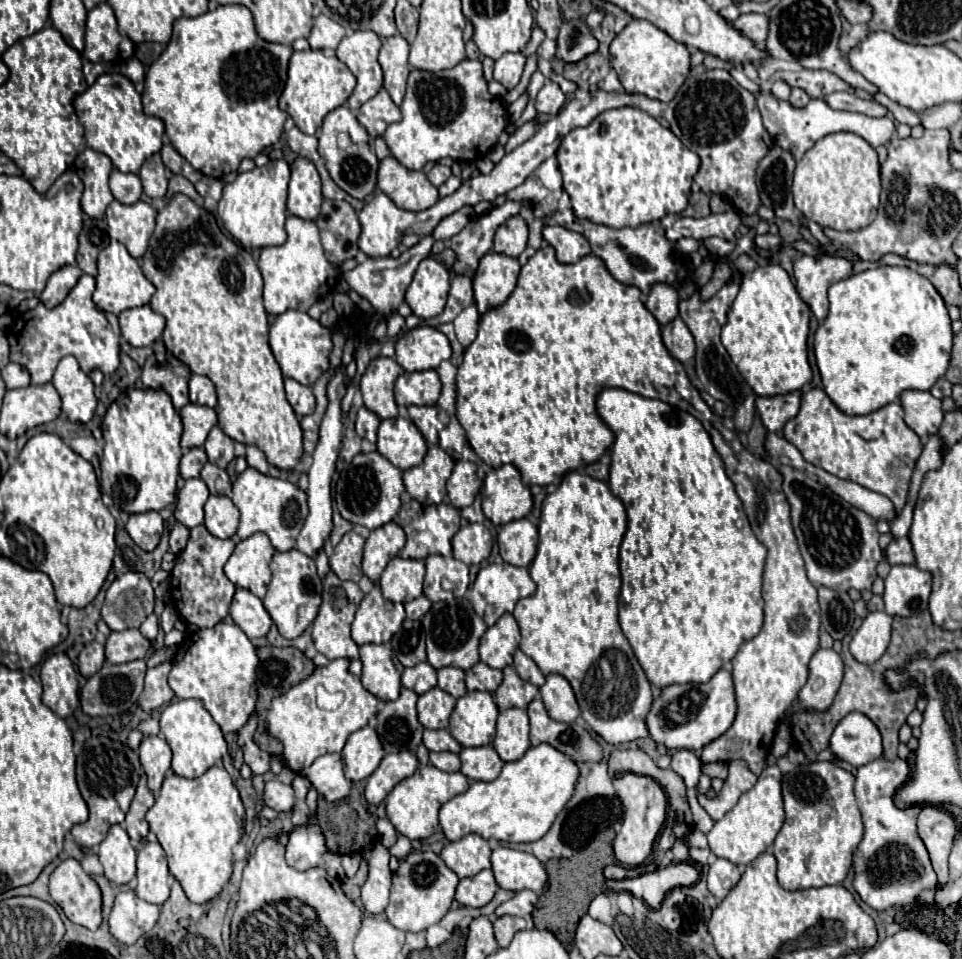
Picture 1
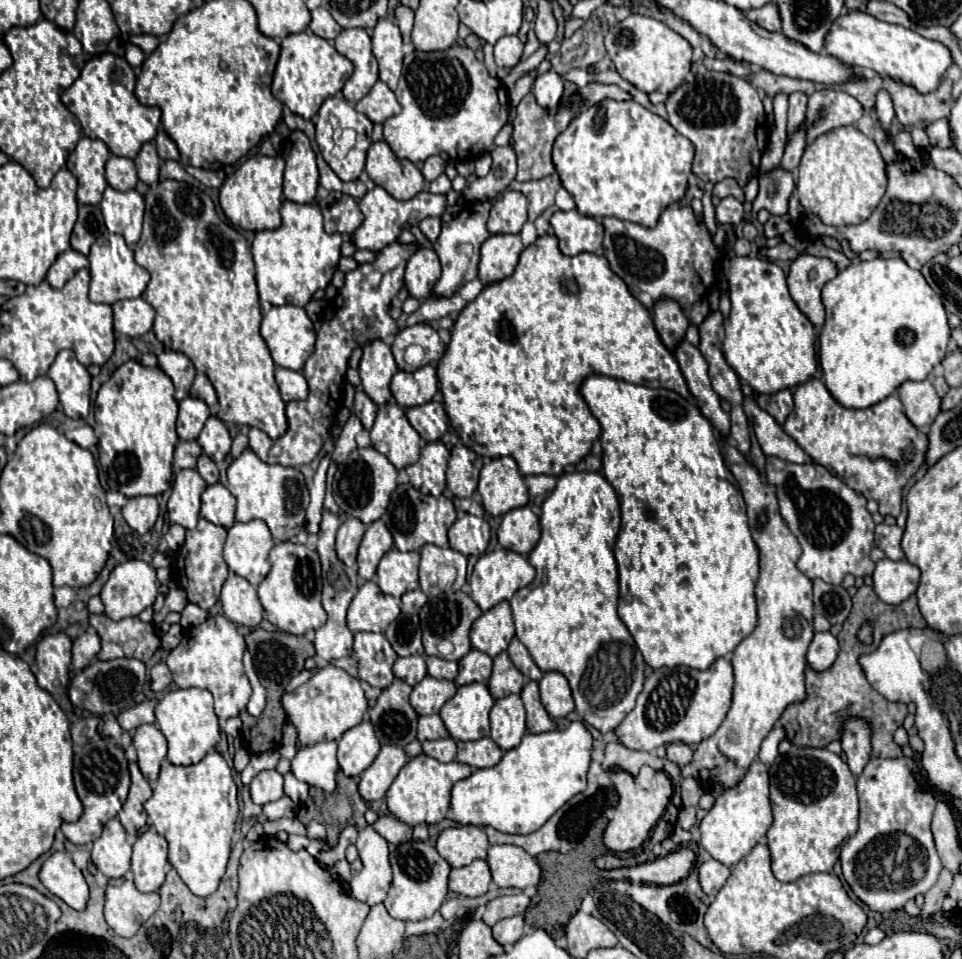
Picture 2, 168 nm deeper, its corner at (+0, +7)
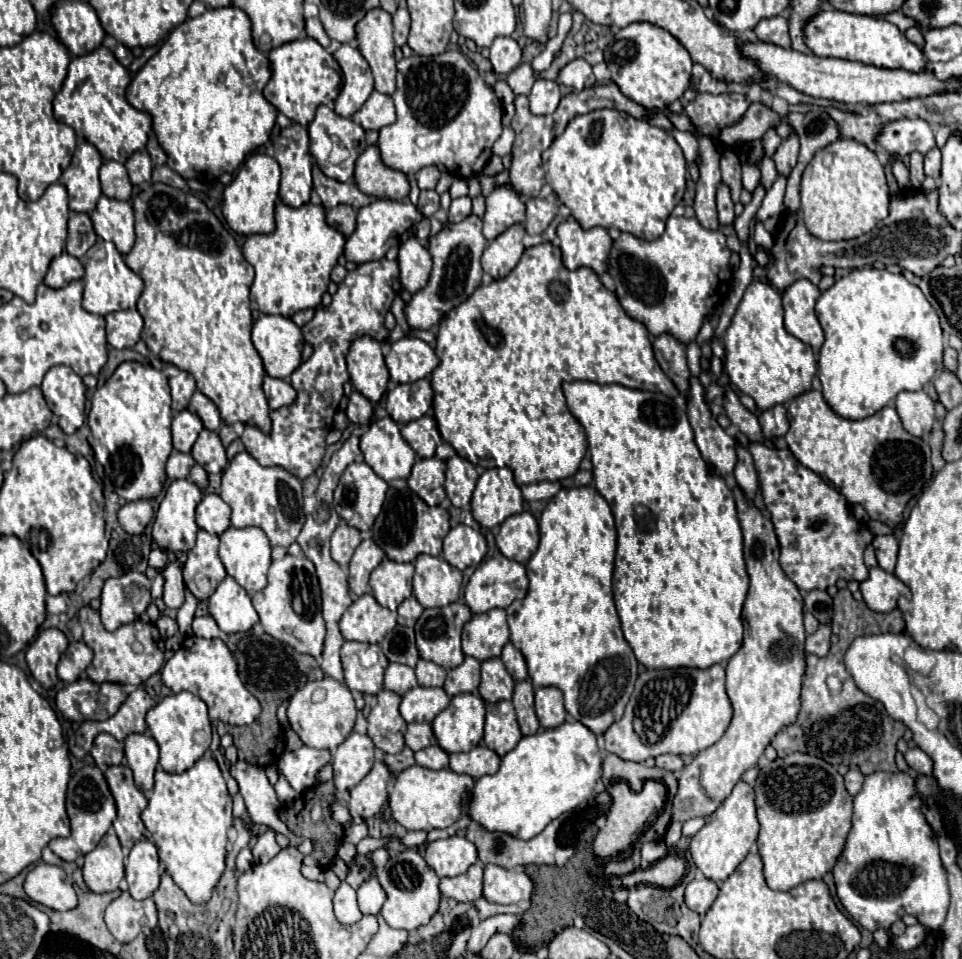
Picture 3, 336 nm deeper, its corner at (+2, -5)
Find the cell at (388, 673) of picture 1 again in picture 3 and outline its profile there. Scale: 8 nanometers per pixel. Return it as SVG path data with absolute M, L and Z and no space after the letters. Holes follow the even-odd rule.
M344 642L340 658L342 668L346 670L344 678L350 690L358 690L362 694L376 694L382 688L388 660L378 644Z

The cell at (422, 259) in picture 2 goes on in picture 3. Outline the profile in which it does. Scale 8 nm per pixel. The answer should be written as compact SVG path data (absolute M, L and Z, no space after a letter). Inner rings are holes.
M408 238L404 244L400 244L398 266L402 286L414 294L428 282L432 270L432 256L428 248L418 242L418 238Z

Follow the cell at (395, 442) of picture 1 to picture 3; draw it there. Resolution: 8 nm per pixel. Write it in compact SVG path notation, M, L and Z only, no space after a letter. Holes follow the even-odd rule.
M392 418L374 420L360 438L364 462L386 482L408 478L416 452L400 436L400 428Z

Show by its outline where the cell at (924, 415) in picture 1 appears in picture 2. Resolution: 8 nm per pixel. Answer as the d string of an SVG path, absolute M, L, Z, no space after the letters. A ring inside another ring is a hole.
M930 380L904 382L898 388L898 398L904 404L904 414L908 420L920 430L926 430L940 412L940 396Z

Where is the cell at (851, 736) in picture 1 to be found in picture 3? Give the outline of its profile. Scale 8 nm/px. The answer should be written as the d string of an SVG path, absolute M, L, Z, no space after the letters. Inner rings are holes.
M850 770L846 776L844 776L844 784L846 784L846 790L856 796L862 788L862 782L864 782L864 776L860 770Z

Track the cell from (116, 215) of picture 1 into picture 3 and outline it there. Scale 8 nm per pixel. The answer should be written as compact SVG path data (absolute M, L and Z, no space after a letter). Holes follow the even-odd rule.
M100 196L90 220L96 234L106 242L114 242L122 256L130 252L134 246L134 212L130 202Z

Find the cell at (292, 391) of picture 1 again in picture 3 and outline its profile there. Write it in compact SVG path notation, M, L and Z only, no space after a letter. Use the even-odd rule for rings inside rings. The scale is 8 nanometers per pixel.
M264 376L262 388L264 388L264 394L268 398L270 410L288 406L296 400L296 390L290 386L288 380L278 380L278 378L272 378L272 376Z

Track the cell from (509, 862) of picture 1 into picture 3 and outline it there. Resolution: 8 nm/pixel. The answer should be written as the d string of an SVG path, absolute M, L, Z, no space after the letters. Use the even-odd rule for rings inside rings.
M494 864L484 866L484 890L482 896L494 904L516 904L518 900L530 900L532 880L524 870L506 870Z

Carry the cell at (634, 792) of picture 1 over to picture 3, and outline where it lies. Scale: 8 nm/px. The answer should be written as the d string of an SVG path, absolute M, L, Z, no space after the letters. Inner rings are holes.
M648 780L640 792L634 792L626 782L616 782L608 786L608 792L612 796L612 808L608 812L606 826L596 834L594 844L592 844L594 854L600 858L608 858L630 848L634 840L648 828L648 824L656 820L666 800L666 788L658 780Z

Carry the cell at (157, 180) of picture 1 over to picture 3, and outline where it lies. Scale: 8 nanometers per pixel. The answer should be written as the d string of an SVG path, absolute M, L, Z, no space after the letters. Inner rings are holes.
M146 150L134 152L124 166L128 170L128 176L130 176L132 184L148 182L150 176L152 176L152 162L150 162L150 156L148 156Z

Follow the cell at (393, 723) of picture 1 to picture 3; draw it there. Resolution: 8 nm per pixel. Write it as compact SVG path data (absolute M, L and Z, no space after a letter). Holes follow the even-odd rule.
M380 690L376 698L376 706L368 714L368 736L386 754L398 754L404 748L406 732L406 722L398 712L402 698L388 690Z

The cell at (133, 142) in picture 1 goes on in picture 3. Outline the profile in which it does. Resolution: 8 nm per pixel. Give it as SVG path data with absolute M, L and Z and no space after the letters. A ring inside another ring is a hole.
M100 46L84 56L72 56L68 76L62 90L54 96L56 120L74 128L78 136L94 144L102 158L124 164L136 150L142 150L152 130L152 118L146 112L132 108L126 100L126 88L130 84L128 70L114 58L114 54Z

